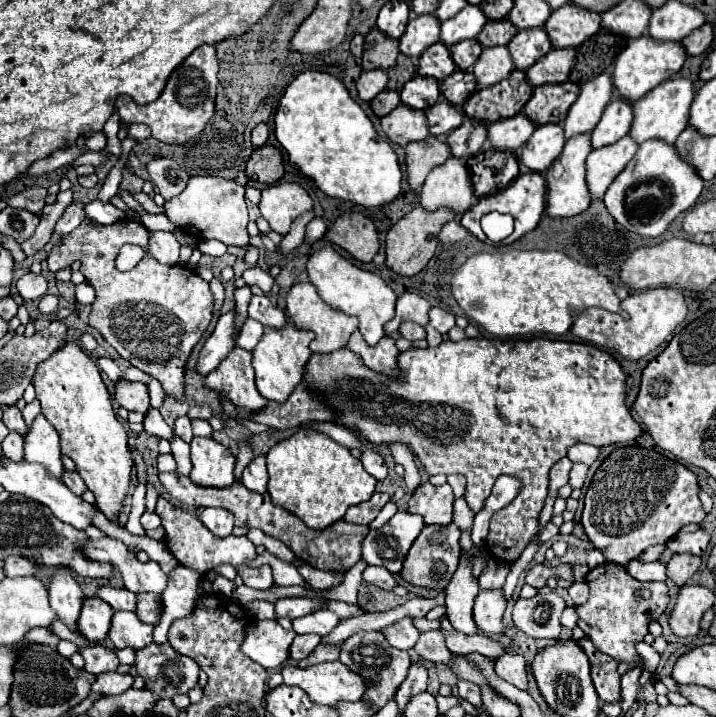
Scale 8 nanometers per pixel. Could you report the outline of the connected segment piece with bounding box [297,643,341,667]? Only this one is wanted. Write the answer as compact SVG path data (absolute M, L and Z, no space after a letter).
M319 643L317 649L301 659L297 665L299 667L309 667L309 665L317 665L317 663L323 663L323 661L333 661L333 659L339 659L339 649L341 649L341 643L333 643L333 645L325 645L325 643Z

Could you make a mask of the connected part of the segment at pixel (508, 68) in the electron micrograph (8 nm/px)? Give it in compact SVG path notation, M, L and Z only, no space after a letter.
M485 47L471 71L475 73L479 87L489 87L489 85L503 81L513 71L513 59L509 55L509 49L507 47Z

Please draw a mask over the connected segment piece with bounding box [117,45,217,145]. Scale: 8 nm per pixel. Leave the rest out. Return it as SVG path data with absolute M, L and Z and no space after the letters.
M201 45L195 49L169 77L161 97L147 105L137 105L129 95L117 97L117 111L123 123L145 123L151 127L153 137L163 143L185 143L199 135L207 121L213 115L213 101L215 101L215 87L217 87L217 57L215 47Z

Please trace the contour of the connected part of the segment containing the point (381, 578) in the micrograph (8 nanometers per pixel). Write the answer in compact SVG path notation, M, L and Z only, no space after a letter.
M367 565L367 569L363 571L363 579L371 585L377 585L377 587L385 589L385 591L391 591L397 585L389 571L385 571L381 567L373 567L373 565Z

